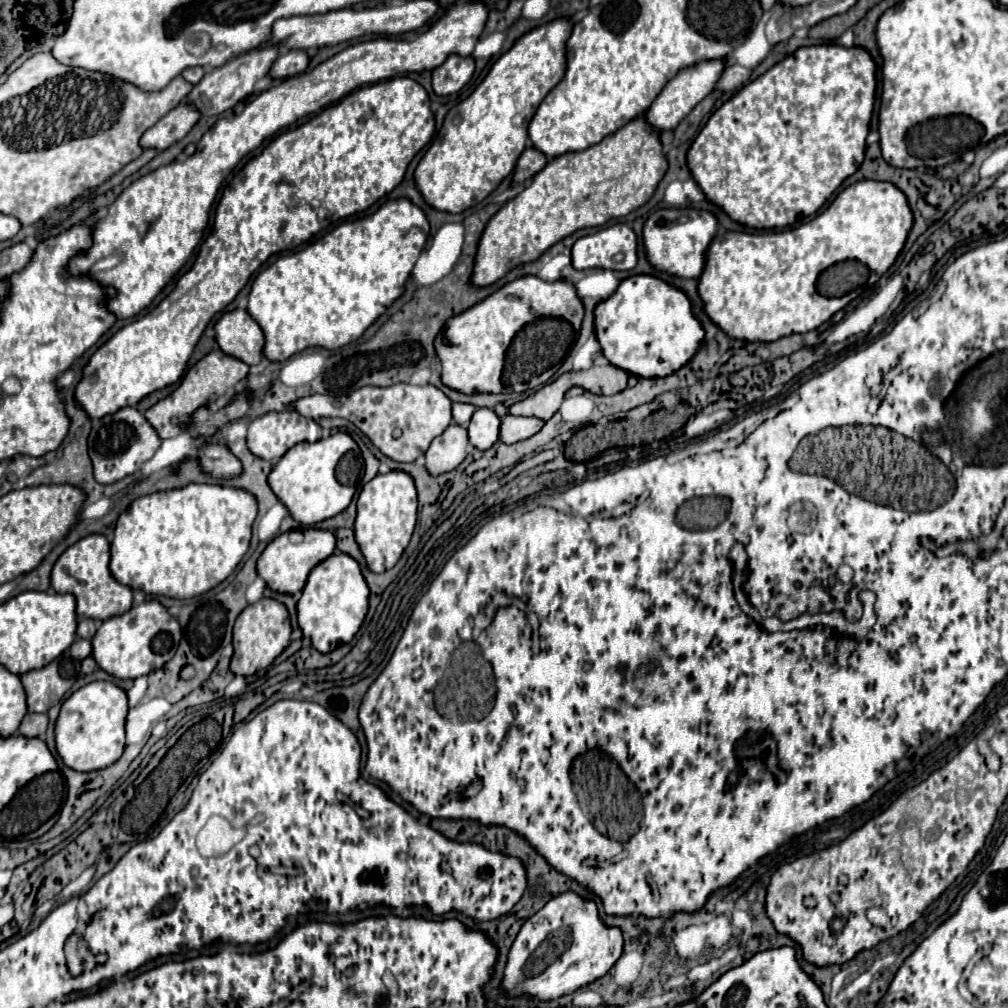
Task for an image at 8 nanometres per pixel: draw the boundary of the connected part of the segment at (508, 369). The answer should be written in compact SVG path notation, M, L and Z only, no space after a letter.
M534 275L514 279L504 285L482 303L468 311L448 319L444 331L436 337L434 349L442 363L442 383L458 393L522 393L548 383L560 369L568 349L578 337L584 317L582 301L576 295L576 287L568 281L542 281Z

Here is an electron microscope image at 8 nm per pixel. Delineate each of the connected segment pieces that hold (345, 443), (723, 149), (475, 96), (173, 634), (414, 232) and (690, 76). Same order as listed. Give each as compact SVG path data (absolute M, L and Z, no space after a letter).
M336 433L316 443L298 443L272 467L268 485L290 511L292 519L308 527L342 513L358 487L362 473L360 449L348 433Z
M840 45L800 47L794 51L794 55L782 59L772 69L768 69L764 75L760 75L758 79L750 81L740 91L736 91L726 103L722 103L720 109L716 109L710 115L710 119L700 129L700 133L696 135L696 139L692 141L688 149L688 169L694 181L698 183L698 187L702 189L702 193L706 195L706 199L722 207L732 221L752 227L752 229L780 229L780 227L794 225L800 219L812 217L828 201L828 197L840 187L840 183L860 167L860 161L864 161L864 149L866 149L864 141L868 135L868 125L870 125L870 117L874 109L874 93L876 93L876 65L872 57L866 53L866 49L862 47L846 49Z
M556 19L522 35L488 71L474 93L452 107L430 149L420 159L414 181L424 201L436 211L462 213L486 199L508 177L528 139L528 123L542 99L566 71L566 41L572 25Z
M144 601L130 611L102 621L92 639L94 661L116 679L136 679L160 669L176 653L182 639L182 629L178 621L156 601Z
M396 199L384 203L372 215L338 225L308 247L282 255L262 269L248 295L248 313L264 331L264 357L268 361L284 363L308 347L338 349L356 341L388 309L388 305L402 295L408 273L428 239L428 229L430 225L422 209L412 205L408 199Z
M726 57L722 59L706 59L706 61L700 61L696 65L690 65L690 67L684 67L664 89L662 93L656 97L656 101L650 105L648 113L646 113L646 121L650 125L654 125L656 129L660 131L668 131L668 129L674 129L718 83L720 75L724 73L726 69Z

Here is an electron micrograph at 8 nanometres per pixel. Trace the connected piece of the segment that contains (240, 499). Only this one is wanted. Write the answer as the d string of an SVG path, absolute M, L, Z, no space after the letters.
M190 483L184 489L136 499L120 513L110 543L112 577L146 595L192 599L222 583L242 561L250 545L256 501L234 487Z

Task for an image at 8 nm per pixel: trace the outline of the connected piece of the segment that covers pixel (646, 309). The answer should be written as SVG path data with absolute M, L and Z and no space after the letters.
M652 275L628 277L608 299L600 301L594 309L594 329L604 357L636 377L672 375L692 359L704 339L688 297Z

